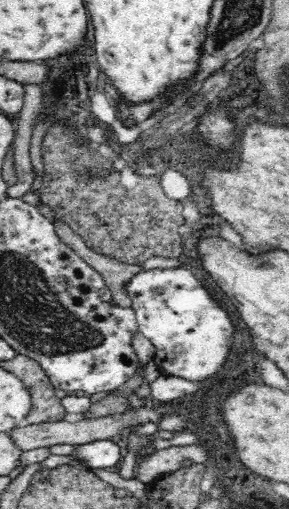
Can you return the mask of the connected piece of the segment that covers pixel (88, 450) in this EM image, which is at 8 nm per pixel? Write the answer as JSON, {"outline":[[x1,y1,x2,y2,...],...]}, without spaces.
{"outline":[[95,440,87,445,75,446,69,457,78,457,84,463,85,470,107,469,119,463,120,447,109,440]]}

